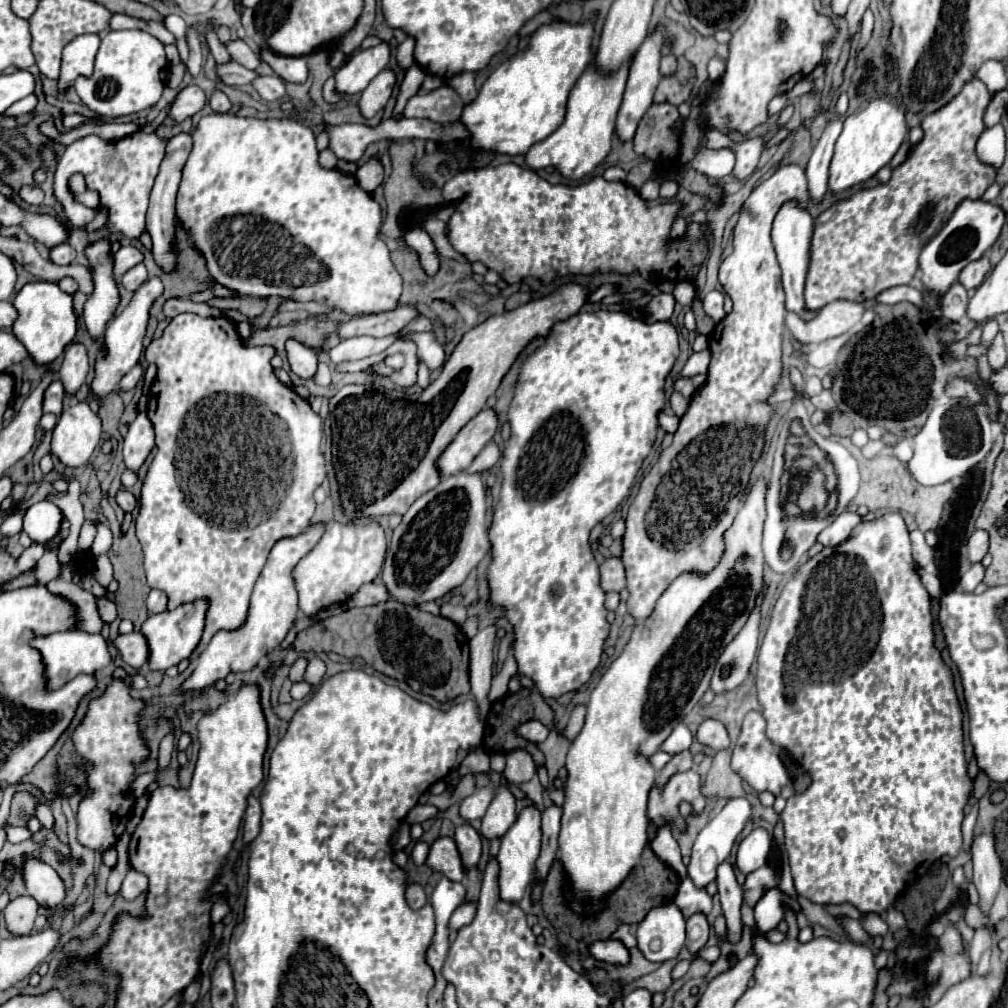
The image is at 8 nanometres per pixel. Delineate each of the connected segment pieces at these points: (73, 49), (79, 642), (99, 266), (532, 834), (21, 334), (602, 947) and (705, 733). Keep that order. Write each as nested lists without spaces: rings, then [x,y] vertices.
[[[96,33],[78,35],[64,47],[62,71],[60,71],[60,89],[68,89],[78,75],[92,75],[94,57],[100,47],[100,37]]]
[[[66,631],[66,633],[52,633],[48,637],[36,637],[32,647],[40,649],[46,663],[46,675],[50,689],[58,689],[78,673],[96,673],[98,669],[106,667],[112,657],[108,651],[108,643],[102,635],[90,635],[86,631]]]
[[[100,237],[94,243],[88,243],[88,247],[84,249],[84,255],[90,265],[94,291],[88,295],[84,303],[82,317],[90,337],[100,343],[106,331],[106,325],[114,317],[120,303],[120,291],[112,273],[114,255],[112,255],[110,241],[106,237]]]
[[[526,807],[516,823],[508,829],[508,833],[502,837],[502,845],[498,851],[498,863],[500,863],[500,897],[508,903],[518,903],[524,893],[528,883],[532,881],[532,871],[534,871],[534,863],[538,859],[540,853],[540,817],[542,813],[536,807]]]
[[[32,281],[26,283],[12,299],[18,311],[12,333],[26,347],[30,357],[38,365],[50,365],[76,335],[76,315],[72,309],[72,295],[62,293],[58,283],[52,281]]]
[[[616,939],[590,943],[588,945],[588,955],[596,961],[604,961],[604,963],[612,963],[612,965],[624,965],[630,959],[628,949]]]
[[[716,719],[702,721],[700,727],[698,727],[698,733],[696,733],[696,739],[702,745],[708,745],[712,749],[726,749],[730,745],[726,727],[720,721],[716,721]]]

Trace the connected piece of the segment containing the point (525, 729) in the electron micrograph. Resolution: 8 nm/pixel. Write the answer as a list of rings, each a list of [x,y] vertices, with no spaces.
[[[528,721],[516,727],[516,735],[530,743],[542,743],[548,737],[548,729],[540,721]]]

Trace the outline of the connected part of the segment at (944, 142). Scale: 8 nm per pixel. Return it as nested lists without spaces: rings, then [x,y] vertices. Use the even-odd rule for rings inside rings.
[[[972,79],[970,83],[966,83],[960,95],[956,95],[948,105],[922,119],[924,139],[912,149],[904,165],[892,171],[892,179],[888,181],[888,185],[880,183],[872,189],[862,189],[850,199],[832,205],[818,217],[812,237],[812,259],[804,291],[806,305],[810,309],[820,309],[838,299],[866,301],[868,295],[870,299],[874,299],[888,287],[908,285],[912,281],[912,277],[918,271],[918,255],[926,241],[930,241],[942,229],[942,225],[950,219],[952,211],[960,205],[960,201],[964,201],[966,197],[980,199],[984,191],[990,187],[990,183],[994,183],[996,171],[990,165],[984,165],[974,151],[976,141],[984,131],[982,117],[990,103],[990,97],[990,91],[980,79]],[[928,207],[932,209],[930,219],[920,227],[922,213]]]

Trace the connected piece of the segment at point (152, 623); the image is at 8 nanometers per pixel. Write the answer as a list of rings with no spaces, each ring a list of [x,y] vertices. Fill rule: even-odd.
[[[198,599],[192,603],[184,603],[172,611],[166,609],[162,613],[150,615],[144,621],[142,633],[146,635],[148,647],[150,647],[150,669],[166,671],[172,665],[178,665],[180,661],[190,659],[192,651],[198,647],[198,643],[202,639],[206,611],[208,611],[208,599]]]

